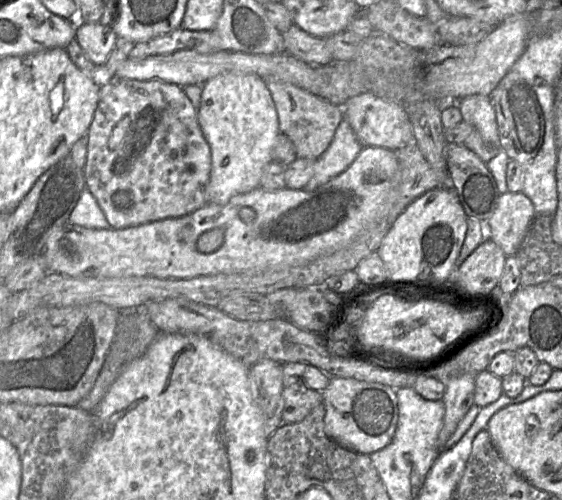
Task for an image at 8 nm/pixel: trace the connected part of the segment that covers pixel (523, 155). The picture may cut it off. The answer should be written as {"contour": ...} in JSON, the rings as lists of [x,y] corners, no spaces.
{"contour":[[[519,81],[509,88],[499,87],[490,94],[496,111],[500,148],[521,166],[529,164],[539,152],[545,134],[545,119],[534,88],[525,81]]]}

